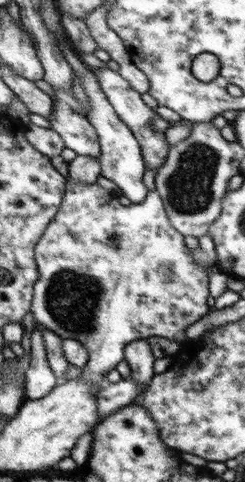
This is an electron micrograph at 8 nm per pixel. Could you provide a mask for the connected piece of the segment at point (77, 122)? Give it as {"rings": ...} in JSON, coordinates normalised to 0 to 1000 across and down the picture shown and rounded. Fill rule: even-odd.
{"rings":[[[216,205],[208,268],[229,272],[269,307],[314,322],[355,322],[396,330],[416,320],[416,301],[388,263],[343,239],[327,239],[257,210]]]}

